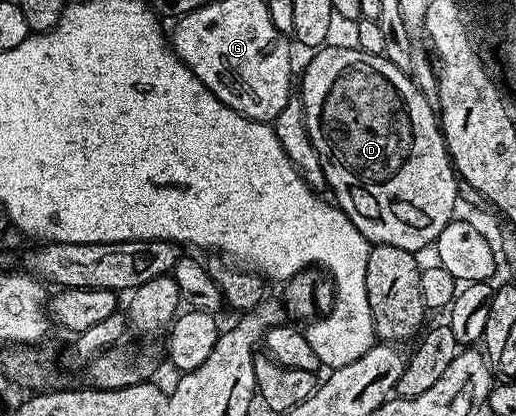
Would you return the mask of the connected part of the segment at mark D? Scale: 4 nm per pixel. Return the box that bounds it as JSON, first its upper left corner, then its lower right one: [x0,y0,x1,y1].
[300,45,460,252]

